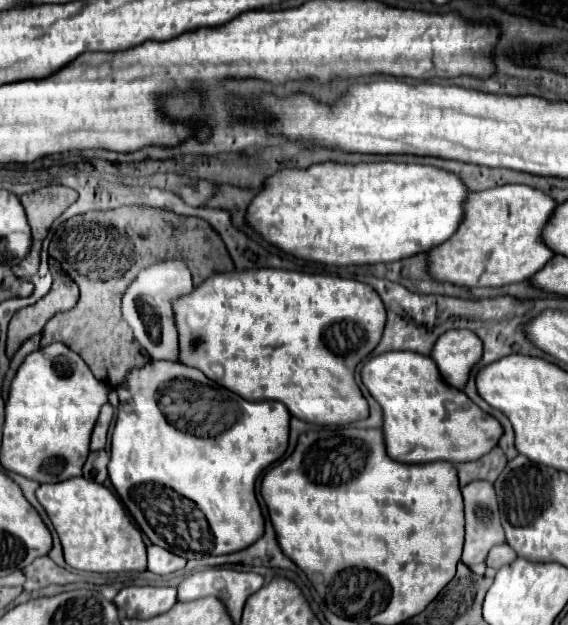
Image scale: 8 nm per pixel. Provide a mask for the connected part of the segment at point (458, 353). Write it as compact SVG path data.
M452 329L440 335L430 357L448 385L464 389L472 365L482 357L482 341L468 329Z

